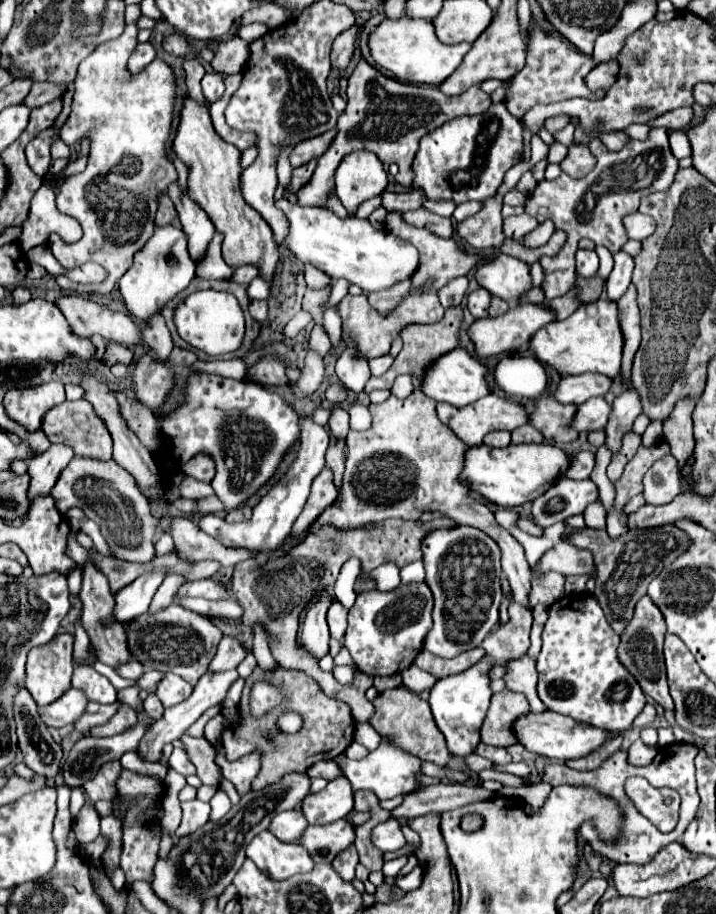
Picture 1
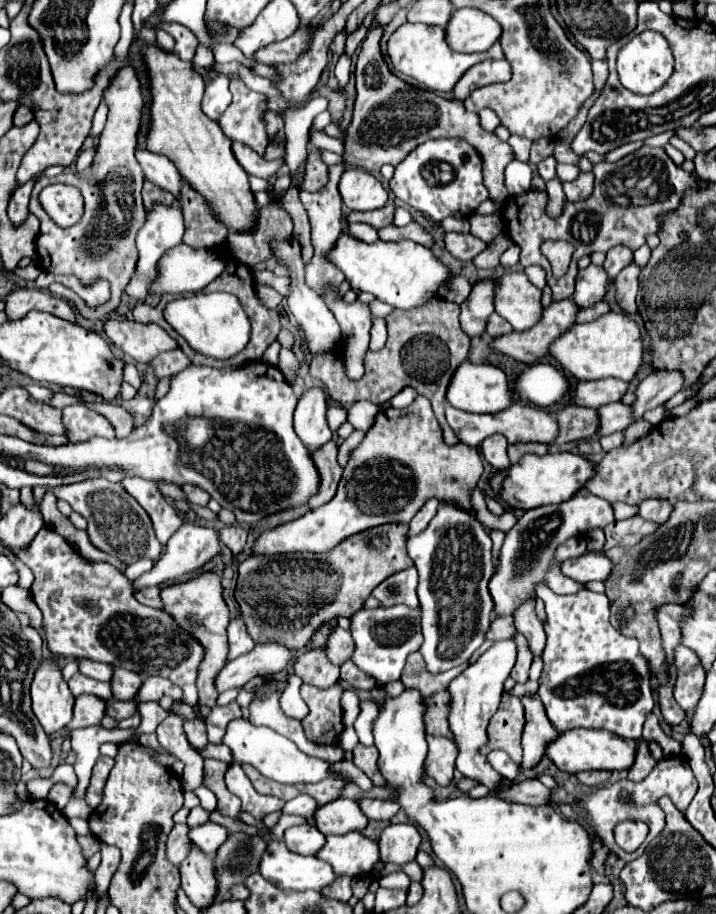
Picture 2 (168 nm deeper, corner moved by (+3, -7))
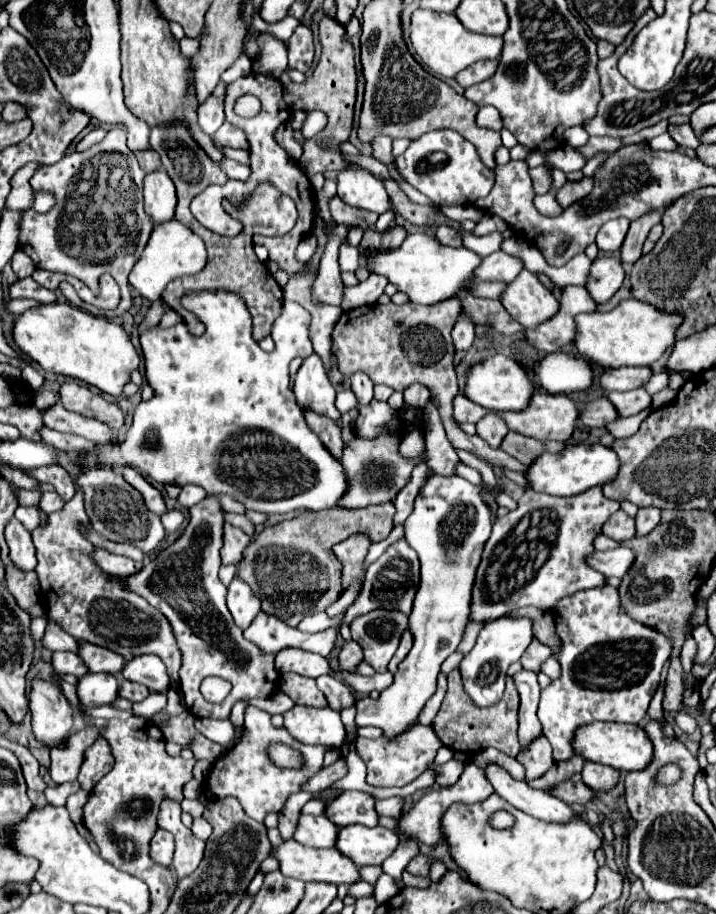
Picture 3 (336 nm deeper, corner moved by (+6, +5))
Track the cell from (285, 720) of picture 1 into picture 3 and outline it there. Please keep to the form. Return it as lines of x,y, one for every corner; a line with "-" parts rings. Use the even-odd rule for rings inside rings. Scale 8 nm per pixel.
249,706
245,712
245,736
243,740
227,750
211,768
207,780
205,780
205,792
209,796
215,796
217,800
223,800
227,796
233,796
239,800
243,806
245,814
257,822
263,822
267,814
271,812
281,812
285,806
285,800
301,792
303,784
315,776
323,768
323,754
325,746
305,746
297,740
291,738
291,734
285,728
275,728
271,724
271,716
255,706
-
271,744
285,744
289,748
295,748
303,756
303,766
301,768
279,768
271,764
267,756
267,748

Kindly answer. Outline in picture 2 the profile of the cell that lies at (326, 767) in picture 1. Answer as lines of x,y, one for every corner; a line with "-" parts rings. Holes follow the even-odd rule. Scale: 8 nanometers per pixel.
364,797
358,800
362,812
370,818
370,820
390,820
394,818
394,814
400,810
400,806
396,802
388,802
388,800
371,799

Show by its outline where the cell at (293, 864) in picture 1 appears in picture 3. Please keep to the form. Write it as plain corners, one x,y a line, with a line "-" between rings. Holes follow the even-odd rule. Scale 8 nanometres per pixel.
285,840
283,846
273,848
273,856
281,864
285,876
299,878
303,882
327,882
327,884
355,884
361,880
359,866
355,866
337,848
307,848
295,840

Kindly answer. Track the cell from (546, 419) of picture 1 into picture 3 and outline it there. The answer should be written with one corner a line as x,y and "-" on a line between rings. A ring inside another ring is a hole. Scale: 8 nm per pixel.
599,398
599,400
583,404
579,422
589,428
601,428
617,418
619,418
619,414
615,412
615,406
607,398

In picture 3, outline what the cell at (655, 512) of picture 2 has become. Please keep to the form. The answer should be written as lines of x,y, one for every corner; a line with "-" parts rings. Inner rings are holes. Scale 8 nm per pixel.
643,508
643,510
639,510
637,520
635,520
635,538
647,536
659,524
659,518
661,518
659,508

